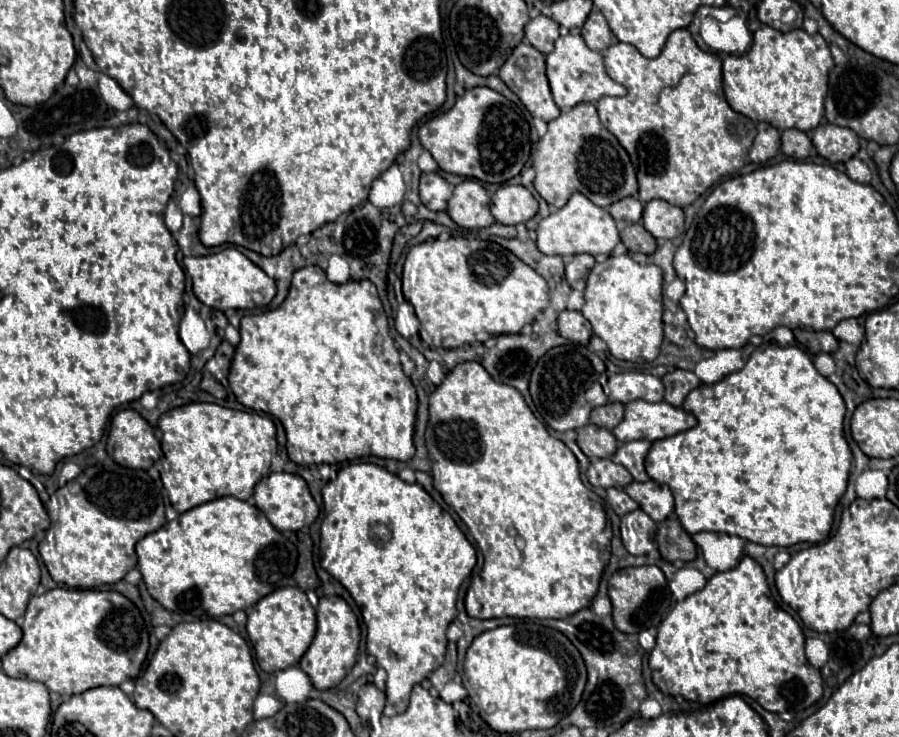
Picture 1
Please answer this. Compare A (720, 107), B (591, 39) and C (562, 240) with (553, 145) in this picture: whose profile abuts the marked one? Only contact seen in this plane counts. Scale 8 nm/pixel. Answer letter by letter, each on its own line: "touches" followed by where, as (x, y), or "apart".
A: touches (621, 145)
B: apart
C: touches (585, 197)

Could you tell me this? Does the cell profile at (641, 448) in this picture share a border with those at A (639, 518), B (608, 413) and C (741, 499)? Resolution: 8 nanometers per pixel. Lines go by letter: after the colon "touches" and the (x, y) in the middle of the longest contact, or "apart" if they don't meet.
A: apart
B: apart
C: touches (644, 462)

